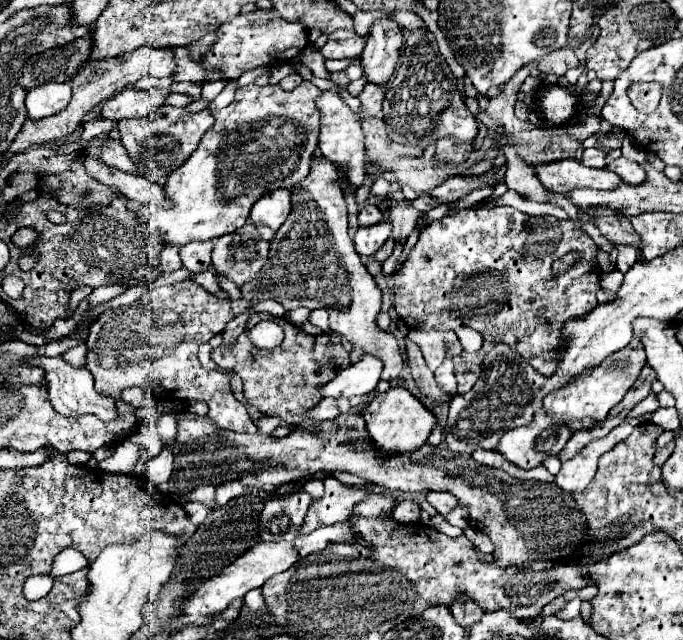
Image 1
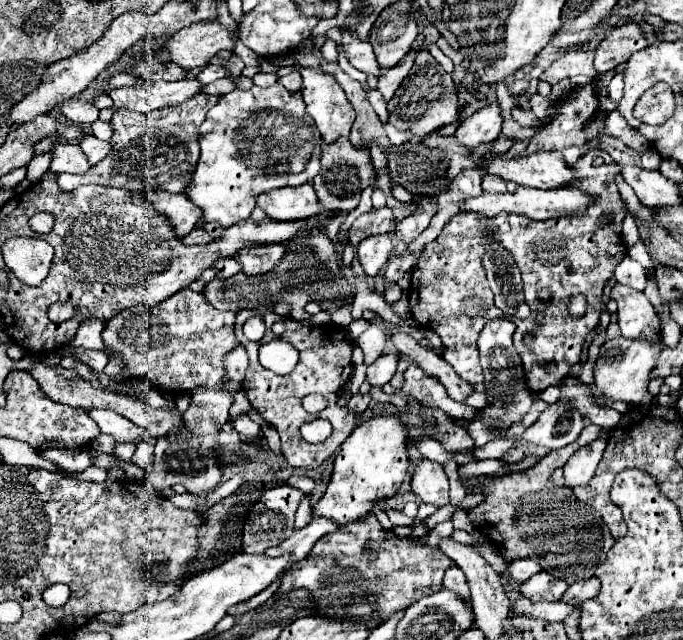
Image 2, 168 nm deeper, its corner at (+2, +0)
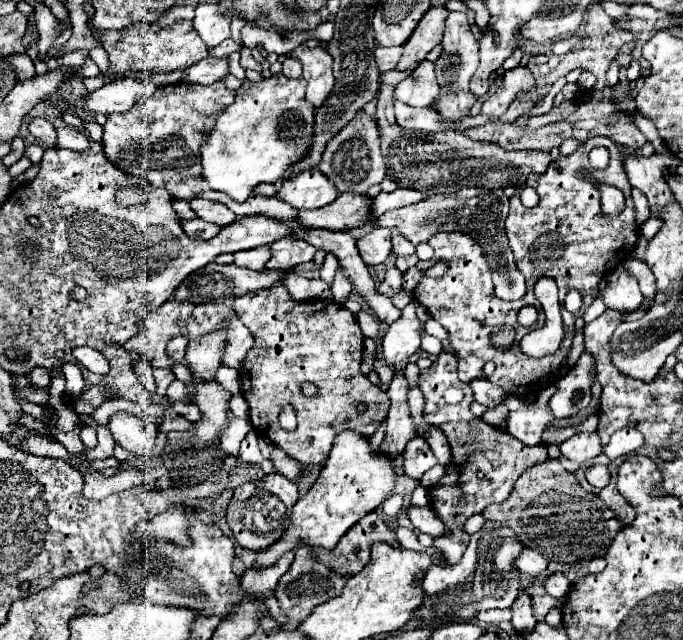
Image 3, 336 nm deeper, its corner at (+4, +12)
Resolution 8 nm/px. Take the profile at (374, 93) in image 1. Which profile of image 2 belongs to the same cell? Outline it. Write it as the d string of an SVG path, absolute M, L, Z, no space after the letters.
M421 46L413 48L397 66L393 66L393 68L389 68L389 70L383 72L383 76L379 78L379 90L381 90L381 94L383 94L385 100L391 100L393 94L395 94L395 90L397 90L397 88L401 86L401 82L409 76L409 72L411 72L411 68L413 68L413 64L415 64L417 52L421 52L421 50L423 50Z

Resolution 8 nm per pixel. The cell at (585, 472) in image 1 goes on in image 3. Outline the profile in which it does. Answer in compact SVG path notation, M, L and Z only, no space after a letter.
M577 432L561 444L561 454L577 464L589 462L601 452L603 452L603 446L595 432Z

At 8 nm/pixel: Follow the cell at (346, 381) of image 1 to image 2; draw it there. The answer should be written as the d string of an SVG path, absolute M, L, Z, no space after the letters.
M387 354L379 356L377 362L367 366L367 380L371 382L371 386L385 386L397 372L397 362L399 354Z

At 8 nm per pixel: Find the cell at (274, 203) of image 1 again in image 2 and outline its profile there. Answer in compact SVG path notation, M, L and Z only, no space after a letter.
M301 184L295 188L277 188L257 198L257 204L275 220L301 220L321 212L313 184Z

